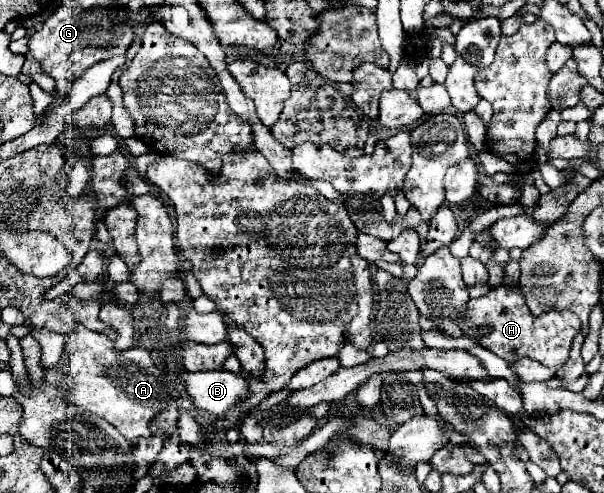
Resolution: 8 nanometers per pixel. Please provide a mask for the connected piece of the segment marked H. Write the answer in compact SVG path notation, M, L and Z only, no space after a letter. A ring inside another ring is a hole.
M504 285L488 291L480 299L470 299L466 307L466 317L468 317L466 323L460 321L458 325L472 337L476 337L476 329L480 325L490 327L490 333L482 337L478 343L494 351L498 357L506 361L516 361L518 357L526 355L550 369L560 369L566 363L572 339L580 331L580 317L574 315L572 311L548 311L536 317L524 303L522 293L518 289L508 289Z

